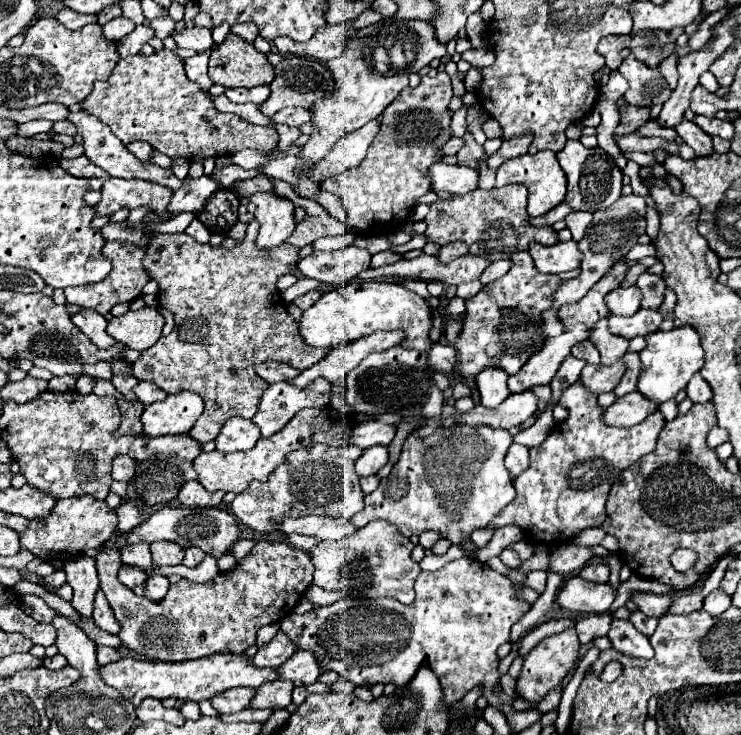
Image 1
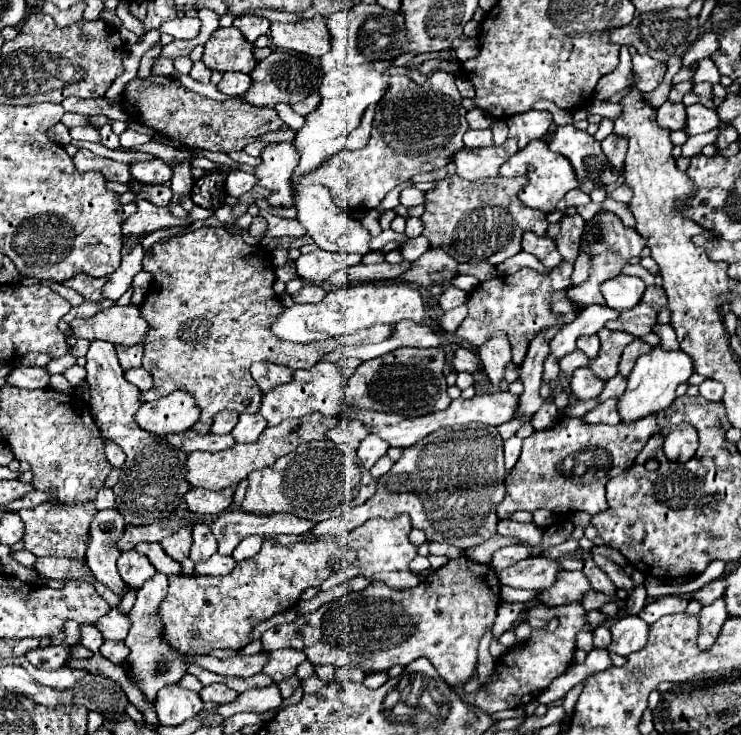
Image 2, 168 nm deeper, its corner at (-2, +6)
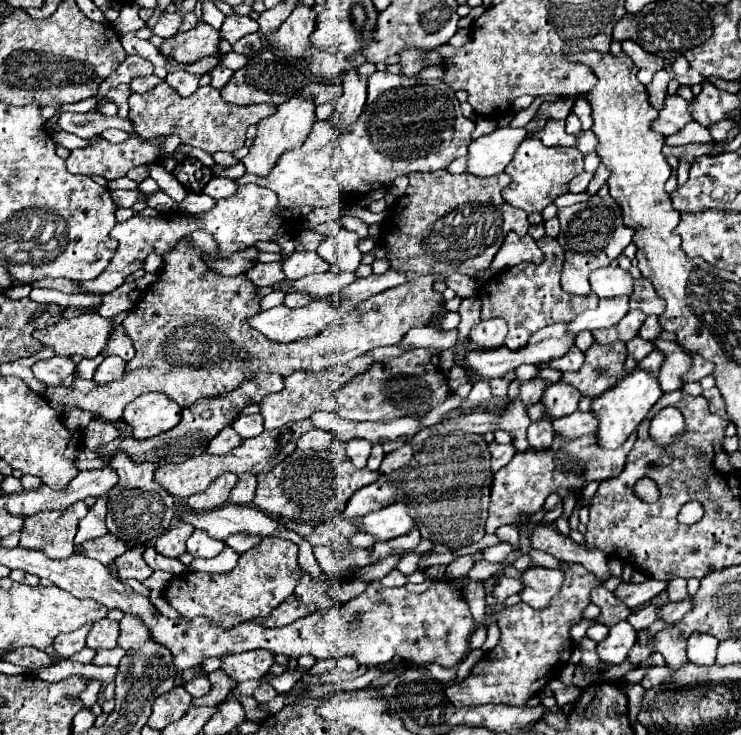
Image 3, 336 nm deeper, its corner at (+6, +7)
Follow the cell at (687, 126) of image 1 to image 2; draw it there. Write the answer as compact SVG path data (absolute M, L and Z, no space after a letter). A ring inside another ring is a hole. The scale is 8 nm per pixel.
M664 102L658 110L656 122L668 130L684 130L686 128L686 106L680 104L672 104L672 102Z

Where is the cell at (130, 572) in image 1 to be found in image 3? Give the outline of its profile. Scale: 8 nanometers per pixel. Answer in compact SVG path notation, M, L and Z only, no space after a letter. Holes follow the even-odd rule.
M134 547L130 551L126 551L124 555L120 555L116 559L116 567L118 567L118 575L122 579L138 579L144 581L152 575L152 569L146 565L144 557L144 547Z

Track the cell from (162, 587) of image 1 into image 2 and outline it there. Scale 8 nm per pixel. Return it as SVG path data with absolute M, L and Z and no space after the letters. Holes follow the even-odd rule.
M156 572L152 578L148 578L148 582L144 582L144 586L138 590L136 604L128 614L132 620L132 628L124 640L130 648L128 666L132 668L132 674L140 682L140 690L148 696L150 702L154 702L156 692L160 688L164 688L168 684L178 684L178 680L186 674L186 664L182 660L182 656L160 638L162 622L160 622L160 618L156 618L156 612L158 612L160 600L166 596L166 592L168 592L168 578L160 572Z

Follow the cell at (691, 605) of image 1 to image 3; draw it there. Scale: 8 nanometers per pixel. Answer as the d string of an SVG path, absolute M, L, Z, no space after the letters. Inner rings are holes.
M644 605L644 607L634 609L626 621L628 621L636 631L640 631L640 629L650 627L650 625L658 619L656 611L658 611L658 607L656 607L656 605Z

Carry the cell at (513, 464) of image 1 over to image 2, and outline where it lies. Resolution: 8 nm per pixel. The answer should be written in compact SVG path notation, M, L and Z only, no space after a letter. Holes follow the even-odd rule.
M512 436L510 440L504 442L504 458L506 458L506 470L512 470L514 464L518 462L522 452L522 440L518 436Z

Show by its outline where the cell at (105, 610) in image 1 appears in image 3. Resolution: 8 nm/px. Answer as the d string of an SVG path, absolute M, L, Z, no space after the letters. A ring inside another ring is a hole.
M100 619L90 629L86 645L90 649L114 649L118 645L118 623L110 619Z

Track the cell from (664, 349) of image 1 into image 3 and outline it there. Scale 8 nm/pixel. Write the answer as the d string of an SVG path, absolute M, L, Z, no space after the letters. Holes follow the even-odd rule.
M634 369L614 389L610 389L604 395L600 395L598 399L594 399L590 411L594 413L594 417L598 421L598 431L596 431L598 445L604 449L618 449L630 437L630 433L638 429L638 425L644 421L644 417L652 409L652 405L660 399L660 395L662 395L662 389L660 389L658 381L652 379L648 373Z

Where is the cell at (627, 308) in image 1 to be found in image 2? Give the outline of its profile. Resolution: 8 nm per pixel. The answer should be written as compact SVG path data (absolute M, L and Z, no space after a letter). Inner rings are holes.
M620 274L620 276L604 282L602 294L606 298L606 304L612 310L624 312L624 310L630 310L632 306L636 306L640 302L644 288L646 288L646 284L640 278Z

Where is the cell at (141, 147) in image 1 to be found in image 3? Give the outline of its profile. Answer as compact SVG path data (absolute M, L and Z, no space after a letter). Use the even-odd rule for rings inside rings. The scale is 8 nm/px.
M106 129L106 131L102 131L102 137L106 141L110 141L110 143L122 143L122 141L126 141L130 137L130 133L120 131L120 129Z

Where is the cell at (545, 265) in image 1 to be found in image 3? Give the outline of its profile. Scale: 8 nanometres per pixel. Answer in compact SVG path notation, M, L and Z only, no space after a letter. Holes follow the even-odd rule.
M508 233L508 237L504 239L504 245L496 253L490 269L492 269L492 275L496 275L518 263L524 263L524 261L538 263L540 259L542 259L542 251L530 235L520 237L516 233Z

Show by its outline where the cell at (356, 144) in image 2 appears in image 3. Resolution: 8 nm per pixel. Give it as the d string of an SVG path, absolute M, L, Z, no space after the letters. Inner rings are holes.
M350 69L350 73L344 75L344 95L336 103L334 117L338 119L338 129L344 131L350 127L356 117L362 113L362 107L367 100L367 85L360 81L358 71Z

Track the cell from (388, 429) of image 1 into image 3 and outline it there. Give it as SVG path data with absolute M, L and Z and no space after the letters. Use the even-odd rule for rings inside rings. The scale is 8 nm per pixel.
M312 429L308 433L304 433L298 441L298 451L308 451L308 449L314 449L314 451L324 451L328 449L332 443L332 435L326 433L326 431L320 431L320 429Z

